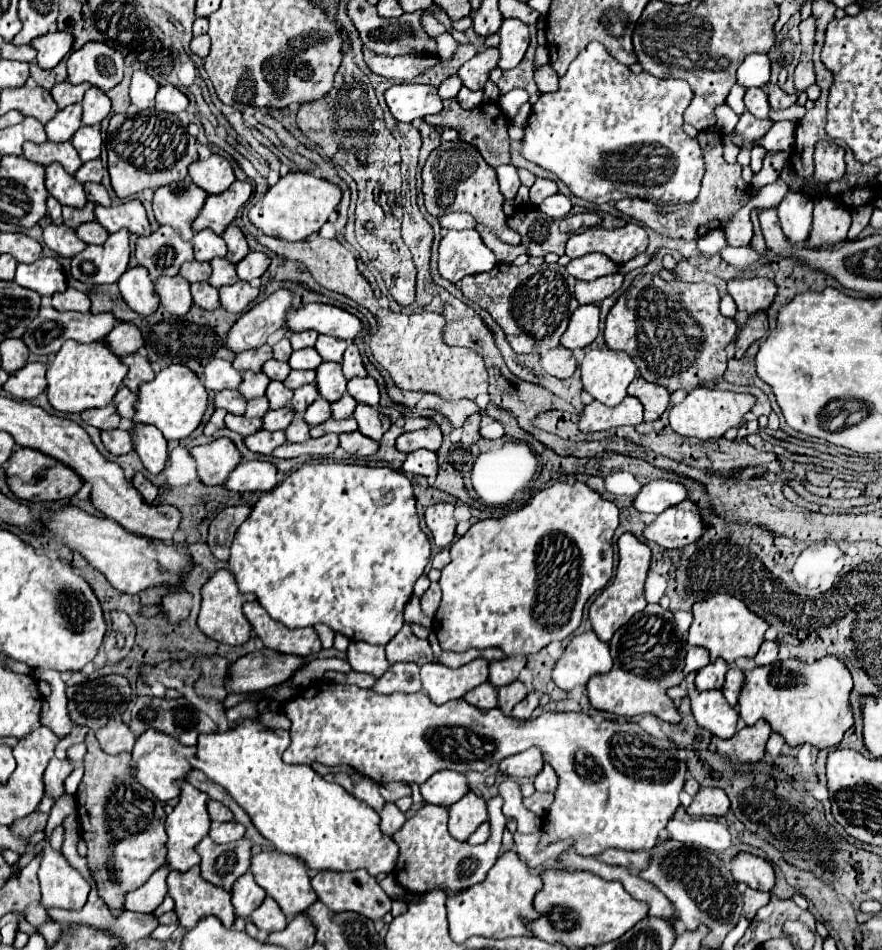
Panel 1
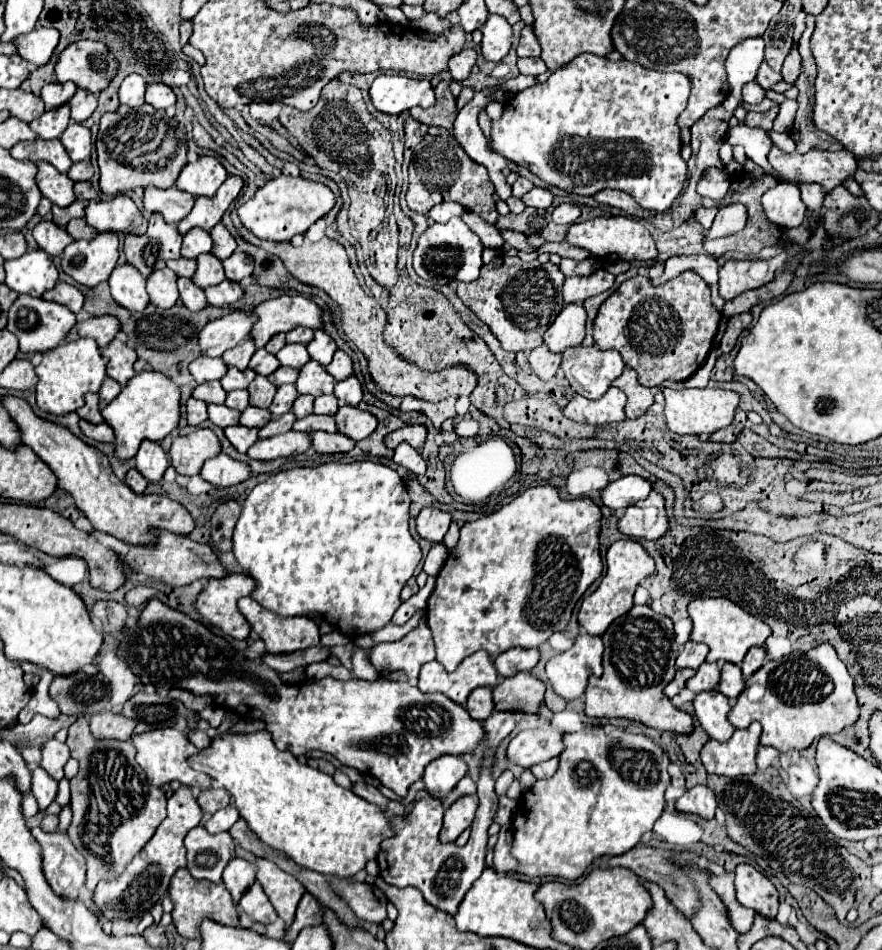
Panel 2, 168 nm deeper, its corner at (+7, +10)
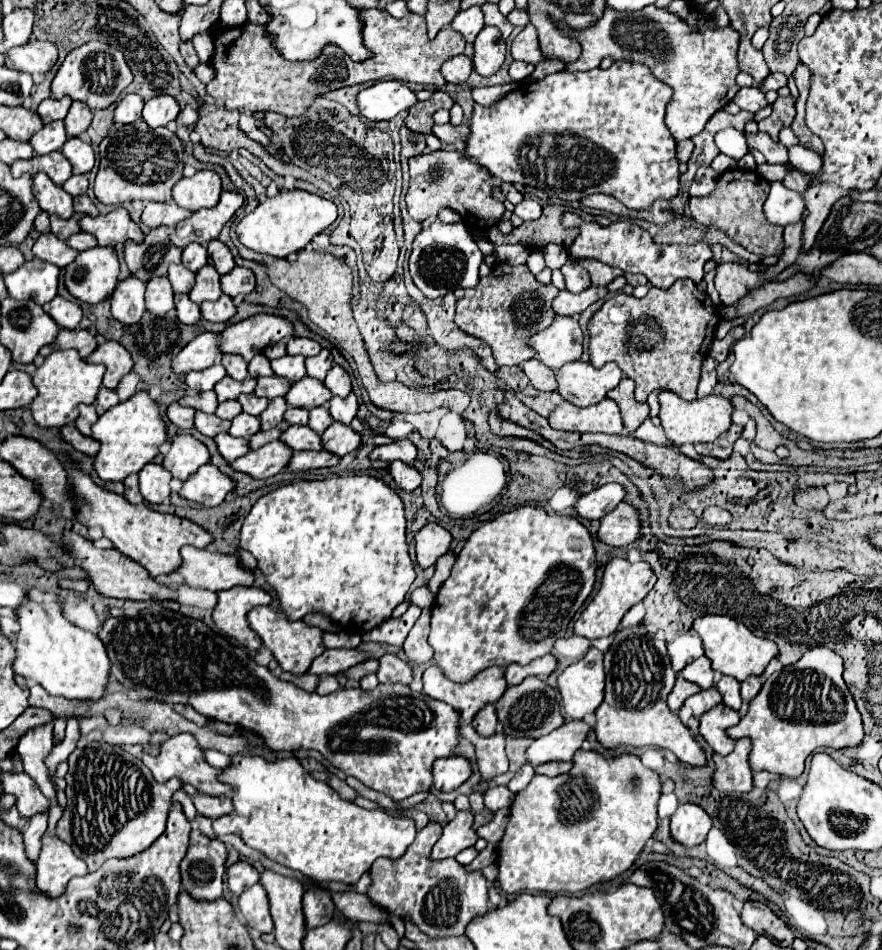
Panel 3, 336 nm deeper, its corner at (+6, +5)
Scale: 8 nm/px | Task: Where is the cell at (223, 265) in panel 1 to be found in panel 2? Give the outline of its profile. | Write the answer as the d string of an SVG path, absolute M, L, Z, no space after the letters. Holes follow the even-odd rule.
M203 253L197 257L197 271L193 275L193 281L199 285L199 287L211 287L211 285L217 285L225 279L225 273L223 273L223 263L213 255L213 253Z

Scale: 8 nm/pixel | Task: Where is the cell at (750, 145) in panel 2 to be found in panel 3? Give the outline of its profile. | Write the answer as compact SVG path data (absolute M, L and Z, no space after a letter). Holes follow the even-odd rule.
M790 170L786 176L784 176L784 186L786 188L790 188L790 190L806 190L806 186L808 186L808 178L804 176L804 172L800 172L800 170Z

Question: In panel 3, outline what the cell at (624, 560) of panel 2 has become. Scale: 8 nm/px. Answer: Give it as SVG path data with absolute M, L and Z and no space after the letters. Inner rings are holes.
M612 558L606 568L604 568L604 576L602 576L602 584L600 590L596 592L596 596L590 600L590 604L584 608L584 612L580 614L580 618L574 624L574 634L584 636L588 640L594 638L602 638L602 636L610 636L614 634L614 630L618 628L622 616L640 600L646 598L646 594L652 590L656 582L656 576L652 572L652 568L646 562L628 562L624 558Z

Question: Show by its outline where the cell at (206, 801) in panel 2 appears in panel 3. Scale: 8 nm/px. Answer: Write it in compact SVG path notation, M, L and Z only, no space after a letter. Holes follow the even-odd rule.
M196 794L194 796L194 806L200 816L206 818L220 818L224 814L230 814L234 810L232 800L228 796L206 796L206 794Z

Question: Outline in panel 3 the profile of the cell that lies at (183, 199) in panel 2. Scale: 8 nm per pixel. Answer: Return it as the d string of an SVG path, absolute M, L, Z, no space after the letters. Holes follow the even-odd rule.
M148 202L142 212L142 222L148 228L158 226L176 226L180 220L190 218L190 212L178 208L174 202Z

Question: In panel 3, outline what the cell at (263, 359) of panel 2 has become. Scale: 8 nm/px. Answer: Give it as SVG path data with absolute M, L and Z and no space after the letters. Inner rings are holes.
M258 354L254 356L250 362L248 362L248 372L252 378L260 378L260 376L272 376L272 368L270 368L270 360L266 360L264 354Z

